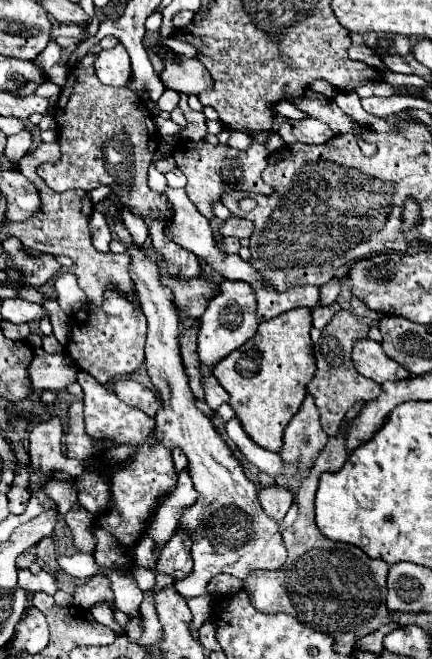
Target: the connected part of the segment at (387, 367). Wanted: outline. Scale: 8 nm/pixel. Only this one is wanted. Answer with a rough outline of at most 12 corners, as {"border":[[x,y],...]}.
{"border":[[372,339],[354,343],[352,359],[360,375],[380,385],[410,373],[386,357]]}

